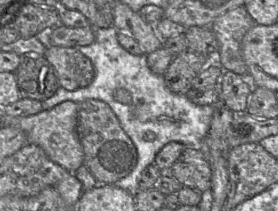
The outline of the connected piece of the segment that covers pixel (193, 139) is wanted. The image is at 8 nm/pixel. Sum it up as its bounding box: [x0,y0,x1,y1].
[41,26,215,194]

